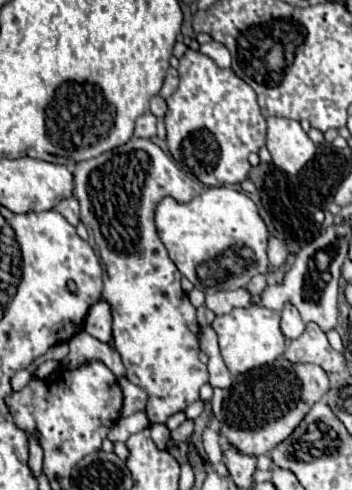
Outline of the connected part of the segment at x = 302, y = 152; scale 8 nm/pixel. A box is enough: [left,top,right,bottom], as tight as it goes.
[267,116,315,174]

